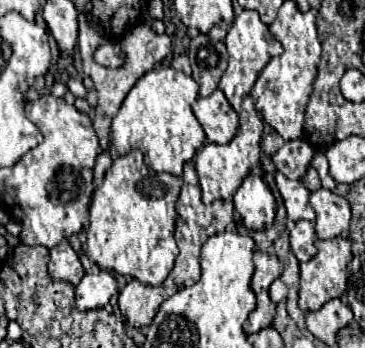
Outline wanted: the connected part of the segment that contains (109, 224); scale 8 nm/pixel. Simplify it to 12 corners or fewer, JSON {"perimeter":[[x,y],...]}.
{"perimeter":[[139,149],[93,191],[87,257],[159,285],[183,179]]}

